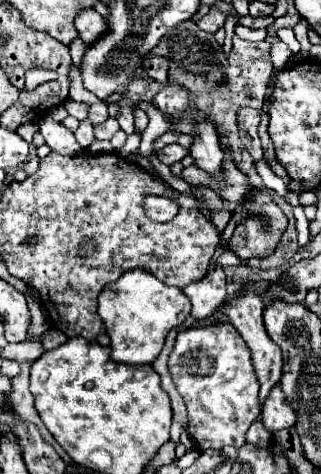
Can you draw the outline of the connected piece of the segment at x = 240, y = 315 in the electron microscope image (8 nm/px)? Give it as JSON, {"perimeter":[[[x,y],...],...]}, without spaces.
{"perimeter":[[[248,291],[248,293],[232,299],[230,303],[222,305],[222,313],[236,327],[236,331],[242,335],[242,339],[246,341],[246,345],[252,351],[252,363],[254,363],[254,369],[256,369],[256,375],[258,375],[258,381],[260,381],[260,405],[270,395],[270,389],[280,381],[280,375],[282,375],[282,353],[264,329],[262,311],[264,311],[262,297],[258,293],[252,293],[252,291]]]}

